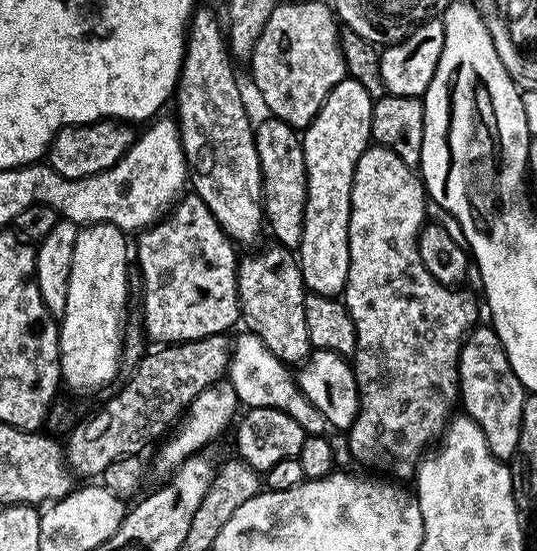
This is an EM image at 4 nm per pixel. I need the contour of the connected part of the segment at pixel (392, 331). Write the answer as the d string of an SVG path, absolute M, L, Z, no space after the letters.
M373 143L363 151L363 155L359 155L359 163L355 167L355 179L351 191L349 270L347 271L347 283L343 294L344 303L349 309L357 332L357 351L351 358L351 364L357 374L357 394L361 397L361 406L357 412L355 423L347 430L349 453L359 464L366 465L369 469L390 469L391 472L398 473L401 477L409 478L414 476L415 470L426 452L425 445L431 444L433 440L434 444L444 434L445 426L451 420L451 414L454 412L454 410L452 411L453 401L455 405L459 397L457 357L461 354L461 345L465 341L465 336L479 321L476 299L471 294L464 293L466 291L464 288L440 285L431 275L431 271L427 271L427 267L423 267L423 259L419 259L417 237L421 233L421 226L427 221L425 205L427 206L427 197L423 192L423 182L420 176L415 172L414 166L403 163L403 159L399 159L399 155L395 155L395 151Z

